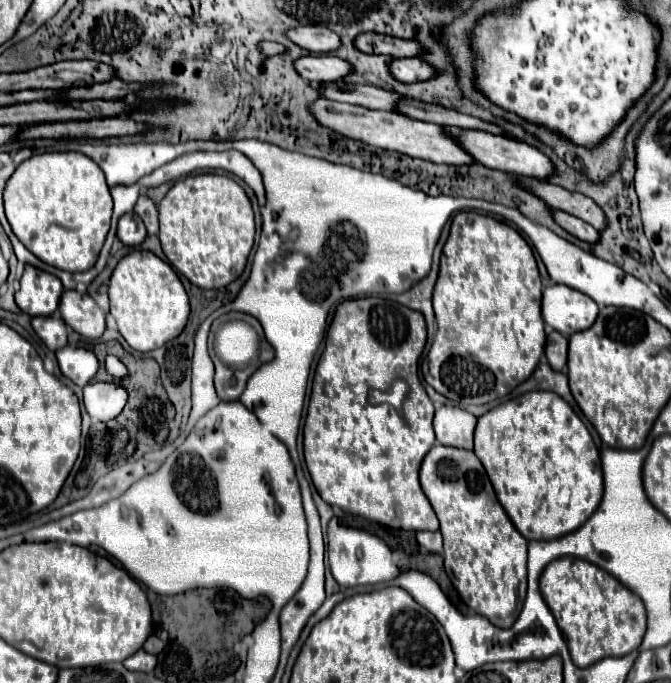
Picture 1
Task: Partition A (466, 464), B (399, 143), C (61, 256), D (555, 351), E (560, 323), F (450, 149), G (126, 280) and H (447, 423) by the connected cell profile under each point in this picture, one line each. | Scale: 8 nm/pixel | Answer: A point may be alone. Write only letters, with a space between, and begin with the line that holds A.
A
B F
C
D
E
G
H

